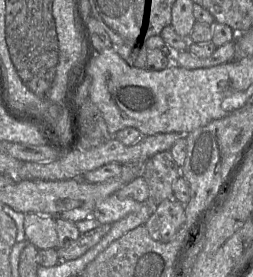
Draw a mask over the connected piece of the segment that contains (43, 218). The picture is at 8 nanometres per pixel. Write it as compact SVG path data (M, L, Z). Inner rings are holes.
M27 213L24 219L26 239L39 250L56 248L58 236L55 219L48 214Z

